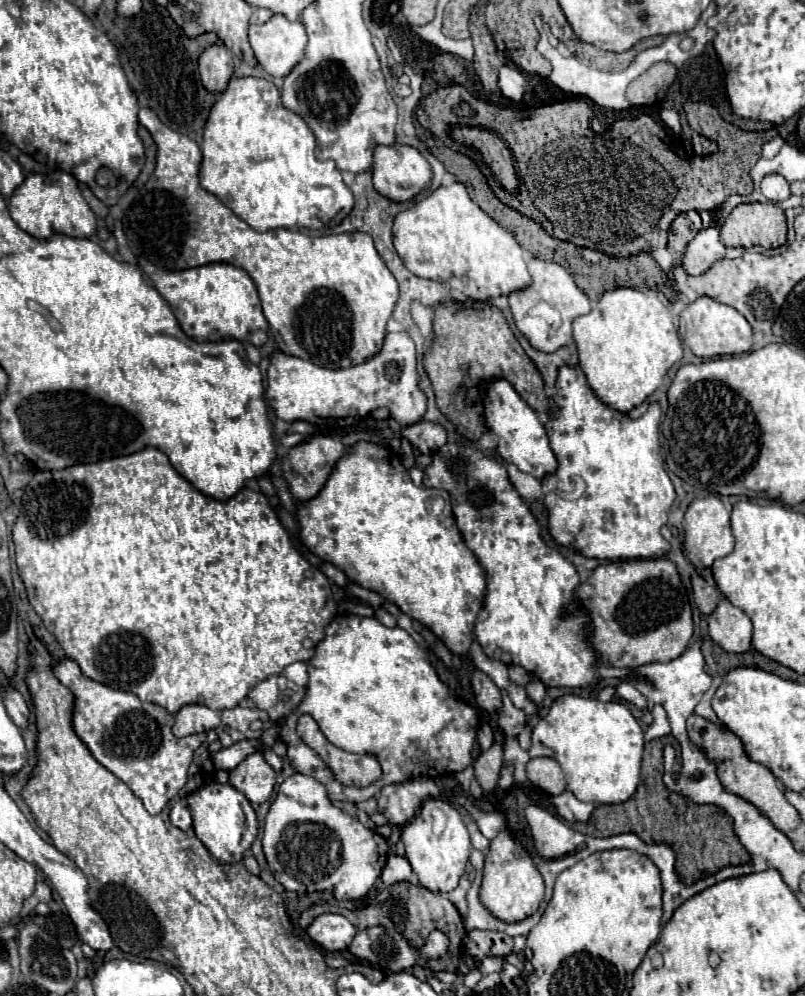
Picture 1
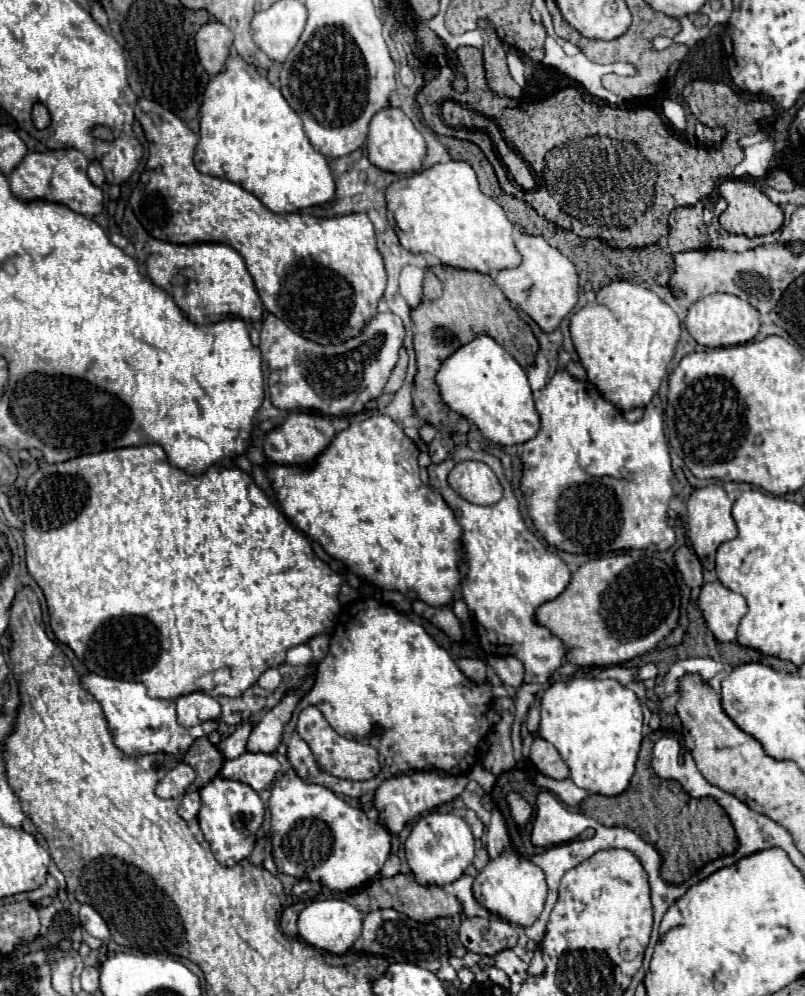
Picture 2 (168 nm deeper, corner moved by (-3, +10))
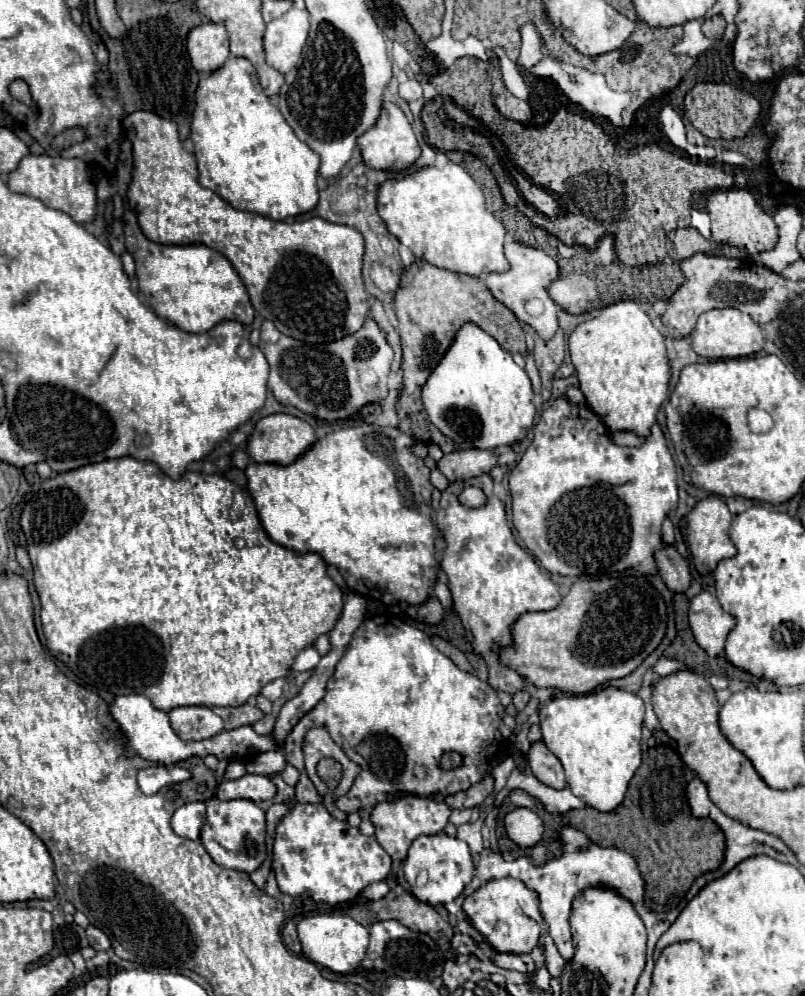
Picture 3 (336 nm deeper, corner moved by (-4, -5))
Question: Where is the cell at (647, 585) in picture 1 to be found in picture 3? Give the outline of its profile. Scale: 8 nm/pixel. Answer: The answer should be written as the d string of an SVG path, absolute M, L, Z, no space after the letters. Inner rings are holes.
M644 576L576 580L562 604L548 612L526 612L512 626L514 646L500 650L502 664L514 668L528 682L542 688L560 688L568 694L588 694L608 680L632 674L650 656L666 634L668 612L660 592Z

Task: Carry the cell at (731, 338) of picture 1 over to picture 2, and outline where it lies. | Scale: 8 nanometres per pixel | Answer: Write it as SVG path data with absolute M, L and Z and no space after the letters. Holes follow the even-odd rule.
M713 293L689 307L685 327L689 335L705 347L727 347L727 345L739 345L751 341L759 331L759 311L749 305L747 301L729 295L729 293Z

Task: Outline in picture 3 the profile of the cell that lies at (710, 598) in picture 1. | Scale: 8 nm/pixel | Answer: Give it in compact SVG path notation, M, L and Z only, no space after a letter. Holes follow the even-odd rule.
M668 546L666 552L658 552L658 570L672 592L686 592L690 588L690 568L674 546Z

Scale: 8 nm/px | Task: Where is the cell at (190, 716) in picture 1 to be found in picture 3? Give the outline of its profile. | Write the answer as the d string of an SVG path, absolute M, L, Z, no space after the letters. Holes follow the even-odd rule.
M180 706L170 710L168 716L182 740L206 740L222 730L222 718L206 706Z

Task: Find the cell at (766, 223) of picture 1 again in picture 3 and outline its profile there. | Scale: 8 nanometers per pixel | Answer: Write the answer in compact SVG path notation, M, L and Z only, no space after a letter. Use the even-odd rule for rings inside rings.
M716 190L708 196L706 204L708 216L712 218L712 238L716 242L724 242L736 248L744 248L750 254L772 250L778 242L778 226L772 216L764 214L762 208L756 204L754 196L746 190Z

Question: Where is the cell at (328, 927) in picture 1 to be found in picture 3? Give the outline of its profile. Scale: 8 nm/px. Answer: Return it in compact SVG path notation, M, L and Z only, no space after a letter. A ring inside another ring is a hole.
M317 913L305 917L298 922L298 938L308 960L340 974L352 972L362 962L368 948L368 930L344 913Z

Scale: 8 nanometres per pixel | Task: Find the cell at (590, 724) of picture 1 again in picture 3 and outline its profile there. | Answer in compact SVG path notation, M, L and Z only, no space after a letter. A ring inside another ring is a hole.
M602 688L582 696L562 696L540 708L540 728L548 750L562 762L574 796L600 812L622 804L628 782L642 762L644 702L640 696Z

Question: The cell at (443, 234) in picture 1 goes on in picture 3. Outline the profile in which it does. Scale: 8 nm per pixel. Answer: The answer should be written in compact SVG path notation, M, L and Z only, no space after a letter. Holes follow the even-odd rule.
M448 162L444 168L422 168L402 180L384 182L378 188L378 214L386 222L388 230L400 240L400 244L410 248L418 260L426 260L438 268L476 278L480 274L510 270L510 264L504 258L504 224L486 210L480 186L462 166L454 162Z

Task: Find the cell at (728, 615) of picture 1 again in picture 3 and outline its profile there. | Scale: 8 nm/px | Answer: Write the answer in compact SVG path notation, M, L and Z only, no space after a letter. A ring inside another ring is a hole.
M700 592L690 602L688 620L698 646L708 656L720 656L724 652L726 638L736 624L736 618L720 606L716 596L710 592Z

